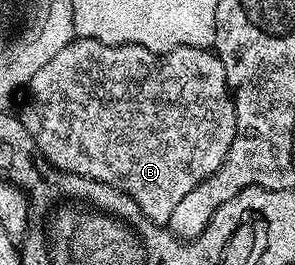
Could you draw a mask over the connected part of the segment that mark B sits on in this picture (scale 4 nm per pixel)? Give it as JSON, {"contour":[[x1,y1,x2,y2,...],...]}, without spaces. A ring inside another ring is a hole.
{"contour":[[75,37,32,76,30,96,20,110,20,118,33,133,41,158,51,167,112,185,132,196,153,223,165,224,184,196,222,164,232,145,236,113,226,86,224,65,213,50,205,47,155,53,136,45,113,47]]}

